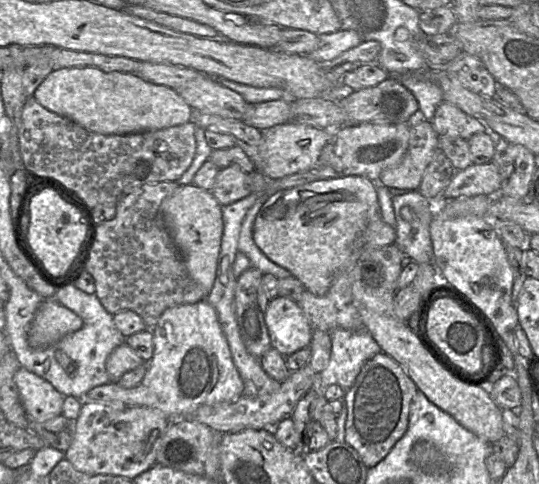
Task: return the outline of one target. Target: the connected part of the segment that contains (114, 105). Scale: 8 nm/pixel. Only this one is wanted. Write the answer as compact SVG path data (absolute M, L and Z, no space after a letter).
M95 67L52 71L32 97L50 112L105 135L142 133L191 121L192 108L175 90L146 81L138 74L107 73Z

